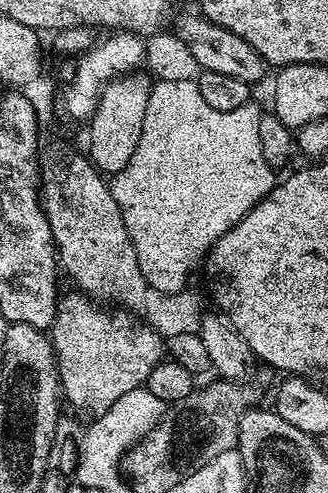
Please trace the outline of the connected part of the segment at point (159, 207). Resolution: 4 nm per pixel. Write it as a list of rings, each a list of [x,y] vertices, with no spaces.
[[[165,80],[156,81],[151,88],[151,95],[145,108],[145,124],[141,124],[141,140],[137,140],[137,148],[133,148],[133,154],[118,174],[110,179],[109,185],[113,200],[117,202],[117,208],[121,210],[121,216],[125,220],[125,228],[129,232],[129,240],[133,240],[137,248],[137,264],[141,264],[141,272],[145,276],[148,287],[165,294],[177,294],[185,290],[188,285],[187,277],[195,266],[199,257],[206,255],[214,247],[215,241],[225,232],[232,230],[255,206],[260,205],[263,199],[270,194],[277,184],[276,171],[271,169],[261,152],[260,137],[258,135],[258,120],[261,115],[260,108],[255,104],[248,104],[241,108],[233,108],[233,112],[217,112],[217,108],[209,108],[201,97],[198,81],[189,80]]]

